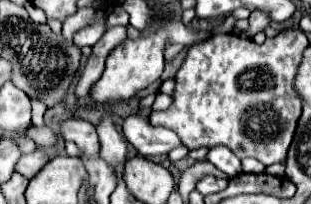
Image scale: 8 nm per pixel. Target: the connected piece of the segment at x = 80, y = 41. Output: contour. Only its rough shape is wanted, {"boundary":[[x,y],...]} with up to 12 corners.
{"boundary":[[103,23],[75,33],[77,47],[95,45],[105,33]]}

